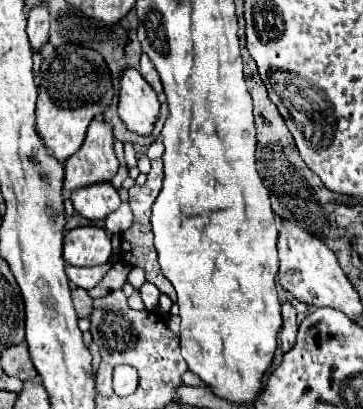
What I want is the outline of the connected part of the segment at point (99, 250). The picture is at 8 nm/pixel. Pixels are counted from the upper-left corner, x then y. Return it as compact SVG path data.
M82 226L64 236L64 260L72 266L102 266L110 254L110 236L104 228Z

